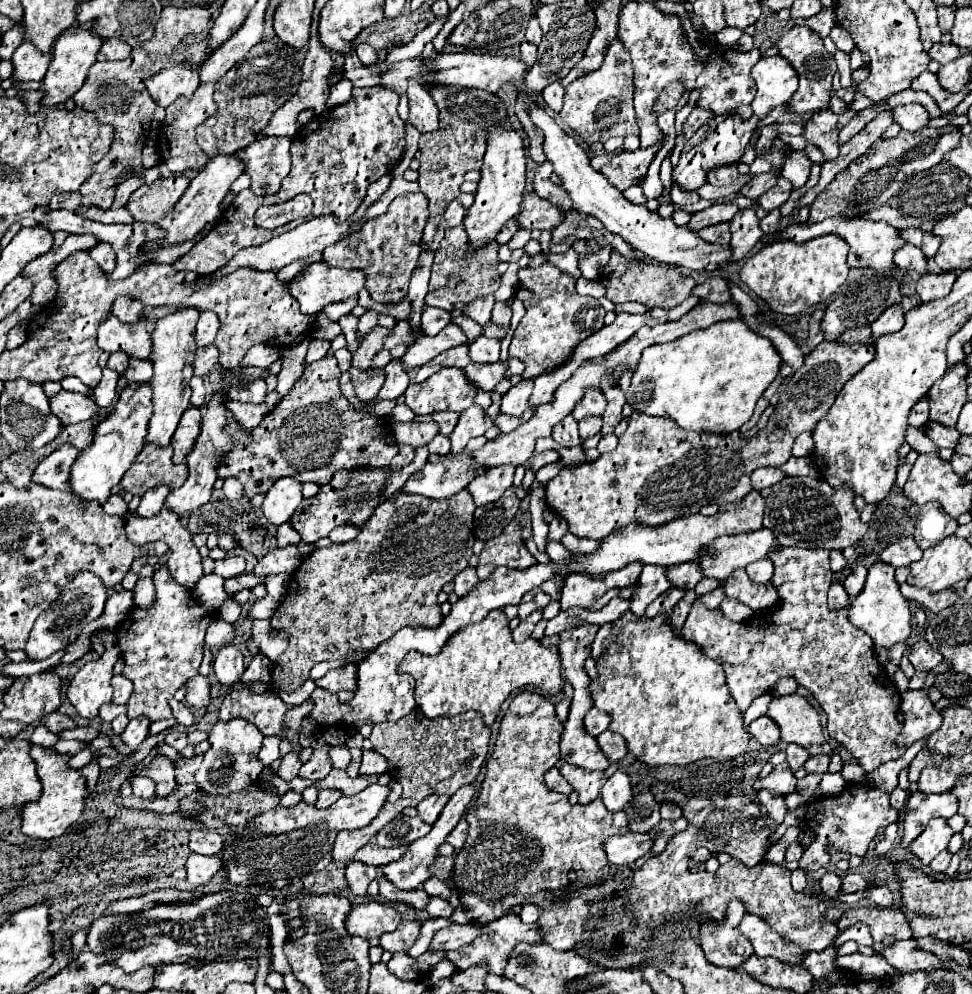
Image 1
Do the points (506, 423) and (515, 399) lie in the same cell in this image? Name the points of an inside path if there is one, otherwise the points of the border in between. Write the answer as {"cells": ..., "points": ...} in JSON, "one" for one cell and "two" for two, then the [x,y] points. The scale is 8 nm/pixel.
{"cells":"two","points":[[501,411],[504,414],[509,414],[510,416],[518,417],[519,415],[524,415],[531,407]]}

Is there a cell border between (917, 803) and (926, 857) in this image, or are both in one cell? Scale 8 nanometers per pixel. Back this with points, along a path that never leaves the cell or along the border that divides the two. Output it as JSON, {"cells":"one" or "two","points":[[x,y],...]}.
{"cells":"two","points":[[909,847],[910,844],[912,844],[912,842],[924,831],[924,828],[928,825],[928,822],[930,822],[932,818],[942,817],[947,819]]}

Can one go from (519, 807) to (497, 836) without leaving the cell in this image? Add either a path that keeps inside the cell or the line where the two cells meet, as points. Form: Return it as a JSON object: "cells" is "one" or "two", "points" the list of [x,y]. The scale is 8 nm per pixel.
{"cells":"one","points":[[519,825]]}

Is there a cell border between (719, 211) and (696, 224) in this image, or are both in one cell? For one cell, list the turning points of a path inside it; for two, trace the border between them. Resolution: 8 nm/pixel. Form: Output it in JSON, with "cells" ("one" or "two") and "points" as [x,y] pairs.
{"cells":"one","points":[[706,216]]}

